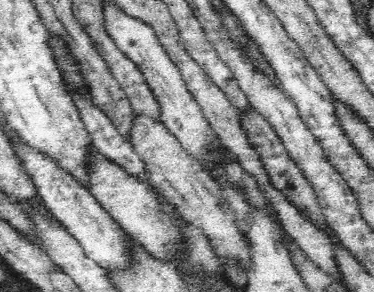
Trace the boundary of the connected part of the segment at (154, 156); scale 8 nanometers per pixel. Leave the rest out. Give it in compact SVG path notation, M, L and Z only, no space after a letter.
M140 115L135 116L135 130L132 135L133 149L146 163L147 171L151 174L153 184L163 192L164 197L176 205L181 215L194 224L199 224L211 238L211 243L217 254L222 256L239 256L243 267L248 268L248 247L240 240L236 225L232 224L232 212L221 201L220 189L216 181L200 169L196 161L188 157L180 143L170 134L164 123L154 123Z

